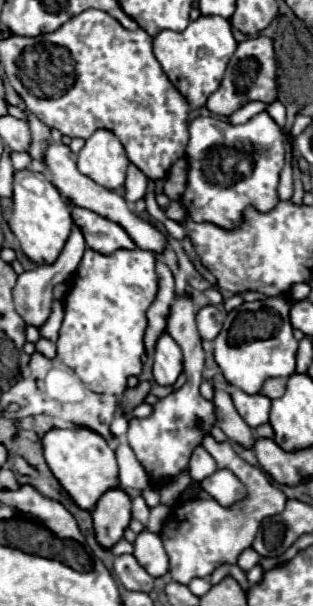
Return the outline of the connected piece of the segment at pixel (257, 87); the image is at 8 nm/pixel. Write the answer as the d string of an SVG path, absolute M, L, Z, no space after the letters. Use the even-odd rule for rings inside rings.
M257 37L257 39L247 39L247 41L239 43L235 55L231 57L231 61L227 65L227 71L225 71L225 77L223 77L219 89L207 101L207 109L213 115L227 117L249 101L273 103L277 99L275 71L277 71L277 63L275 63L275 53L273 53L273 43L269 37Z

